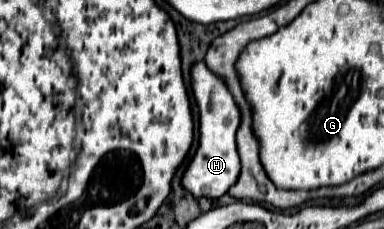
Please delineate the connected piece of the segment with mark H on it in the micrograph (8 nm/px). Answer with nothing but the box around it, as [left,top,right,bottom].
[183,61,241,199]

